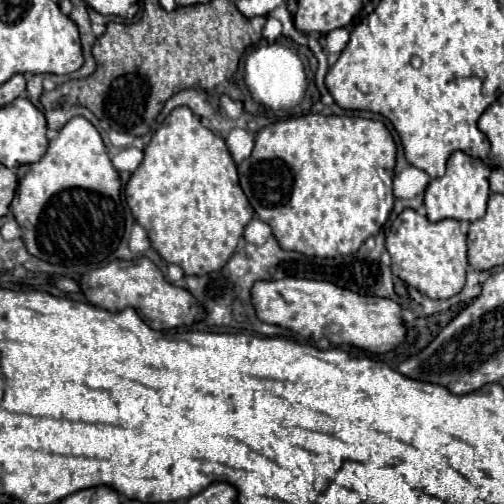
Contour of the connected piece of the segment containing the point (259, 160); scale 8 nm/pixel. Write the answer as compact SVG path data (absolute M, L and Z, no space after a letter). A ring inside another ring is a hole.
M305 114L299 118L289 118L289 120L281 120L275 124L265 126L257 138L255 138L255 148L251 158L243 160L239 164L239 182L241 188L245 192L245 196L249 198L253 210L257 212L257 216L267 222L273 228L273 236L277 238L279 246L285 250L295 250L307 256L319 256L319 258L333 258L337 254L353 254L361 248L361 244L377 234L381 230L381 226L387 222L391 210L393 210L393 168L395 168L395 154L397 154L397 146L393 142L393 136L389 134L387 126L379 120L369 120L369 118L359 118L359 116L323 116L323 114Z

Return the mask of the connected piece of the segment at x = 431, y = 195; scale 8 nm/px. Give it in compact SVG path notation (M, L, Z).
M453 152L447 160L447 172L441 178L429 182L425 190L425 208L427 218L431 222L439 222L445 218L475 222L485 214L487 198L489 198L489 176L491 168L487 168L479 158L473 158L465 152Z

